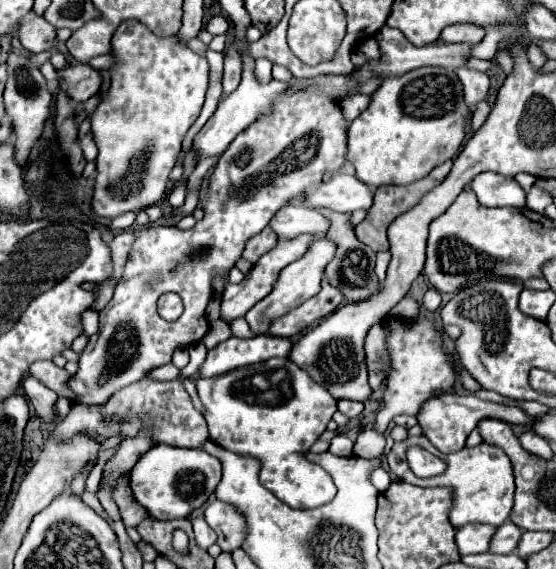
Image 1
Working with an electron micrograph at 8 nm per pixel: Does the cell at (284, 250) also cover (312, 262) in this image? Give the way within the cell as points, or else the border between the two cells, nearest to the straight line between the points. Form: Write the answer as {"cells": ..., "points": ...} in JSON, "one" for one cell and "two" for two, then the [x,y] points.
{"cells":"two","points":[[244,317],[260,300],[263,300],[272,292],[280,277],[280,272],[288,264],[306,255],[311,241],[316,236]]}

